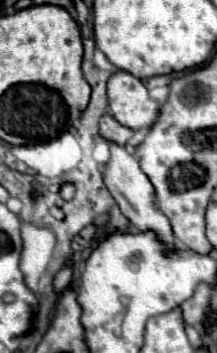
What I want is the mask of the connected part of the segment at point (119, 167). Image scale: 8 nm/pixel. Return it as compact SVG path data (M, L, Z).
M108 142L110 146L110 158L104 166L104 184L108 188L108 192L112 194L112 198L116 200L116 204L120 206L122 214L132 222L132 226L136 230L152 230L156 232L156 236L168 244L174 244L174 234L172 234L172 226L168 222L168 218L156 208L154 204L154 188L148 180L148 176L142 172L138 160L126 152L124 146L118 146L114 142Z

